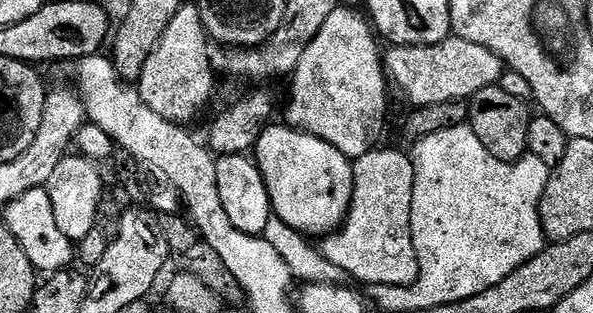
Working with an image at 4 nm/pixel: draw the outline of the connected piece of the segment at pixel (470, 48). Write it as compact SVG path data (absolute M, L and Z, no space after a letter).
M449 36L445 42L433 46L408 44L403 47L405 50L400 54L400 86L408 93L409 98L416 102L417 107L471 100L480 90L497 85L501 75L505 73L506 66L500 55L493 50L487 50L482 44L470 41L467 36L456 37Z

